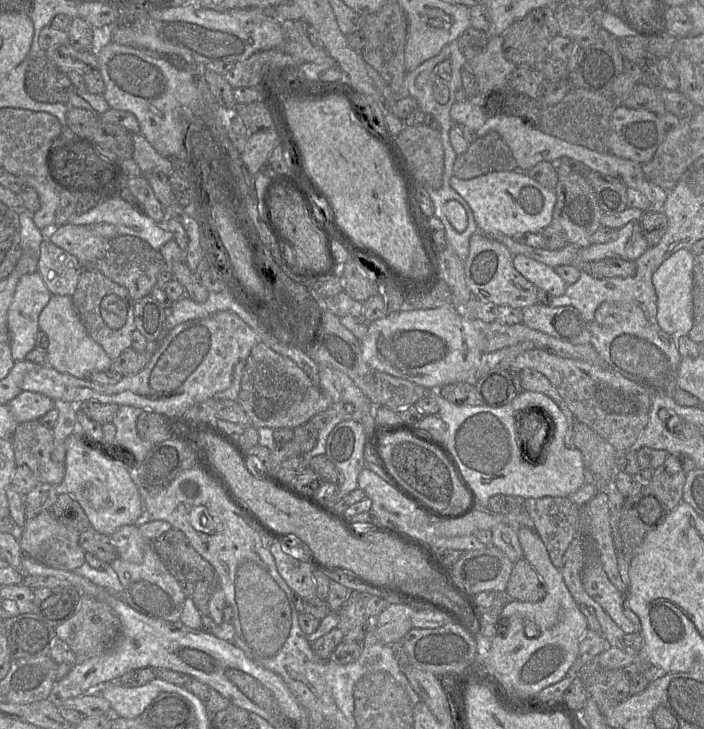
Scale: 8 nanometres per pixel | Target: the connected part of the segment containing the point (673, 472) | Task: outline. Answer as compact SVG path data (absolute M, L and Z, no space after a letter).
M669 454L665 462L654 470L649 486L667 511L673 510L681 501L686 480L678 458Z

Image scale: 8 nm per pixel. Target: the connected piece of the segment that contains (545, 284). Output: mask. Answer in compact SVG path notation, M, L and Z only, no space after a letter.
M520 254L514 255L513 265L533 285L545 290L553 297L565 293L567 284L554 268Z

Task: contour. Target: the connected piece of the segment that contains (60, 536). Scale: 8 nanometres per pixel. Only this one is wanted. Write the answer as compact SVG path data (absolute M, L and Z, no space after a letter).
M51 510L38 513L34 518L26 520L20 537L20 548L24 555L45 564L46 566L74 571L85 563L84 550L79 544L80 533L68 528L59 521Z

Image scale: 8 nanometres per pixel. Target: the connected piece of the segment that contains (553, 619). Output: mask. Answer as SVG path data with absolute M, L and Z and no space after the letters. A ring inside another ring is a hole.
M527 527L519 528L517 533L523 550L523 559L530 563L543 580L546 595L537 602L512 600L503 607L500 614L502 631L489 642L487 659L485 661L481 660L479 671L500 682L506 689L510 700L516 705L523 706L541 701L542 699L540 699L538 693L546 686L559 682L567 675L575 662L580 640L588 630L588 624L586 617L580 611L578 604L569 592L560 569L552 564L540 536L534 529ZM527 622L533 622L538 628L537 636L532 638L526 636L525 626Z

